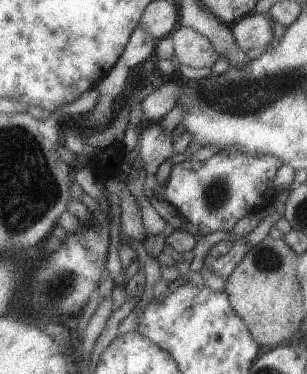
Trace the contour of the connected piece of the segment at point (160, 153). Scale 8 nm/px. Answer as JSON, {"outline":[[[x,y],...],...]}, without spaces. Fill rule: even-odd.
{"outline":[[[151,123],[141,136],[141,149],[139,150],[143,166],[148,172],[155,173],[159,165],[171,159],[176,153],[173,151],[172,133],[167,134],[161,123]]]}

